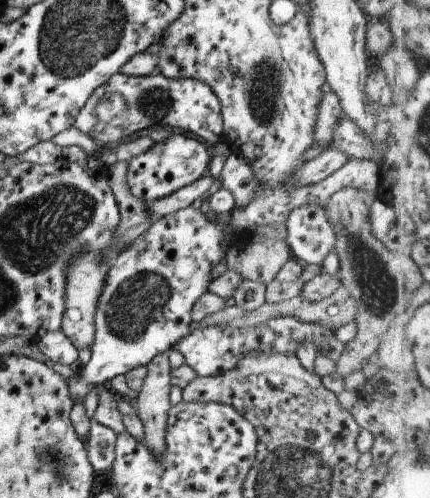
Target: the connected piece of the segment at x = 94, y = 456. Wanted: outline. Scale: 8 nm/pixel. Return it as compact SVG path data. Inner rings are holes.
M90 421L84 444L94 471L106 471L112 465L116 438L117 435L109 427Z

